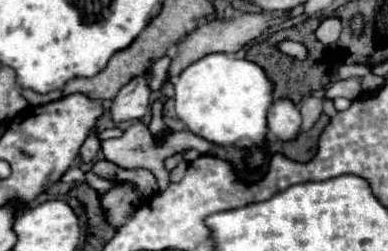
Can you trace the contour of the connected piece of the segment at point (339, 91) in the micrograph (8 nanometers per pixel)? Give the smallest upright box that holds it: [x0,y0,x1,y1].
[327,79,361,99]

